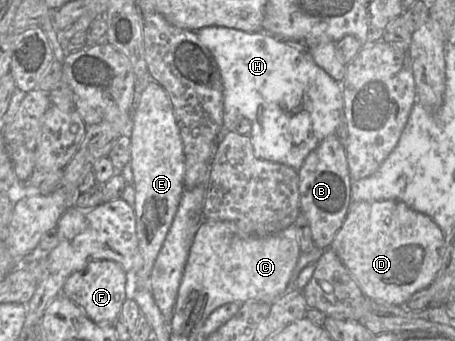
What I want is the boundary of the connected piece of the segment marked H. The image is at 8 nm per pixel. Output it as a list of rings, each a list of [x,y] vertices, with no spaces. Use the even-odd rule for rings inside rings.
[[[218,26],[204,27],[195,32],[213,55],[223,82],[223,124],[216,137],[216,145],[227,133],[234,132],[235,121],[244,117],[251,122],[249,137],[256,158],[281,163],[299,171],[306,157],[323,139],[335,133],[343,119],[341,83],[314,62],[304,45],[295,41],[284,40],[265,31],[245,32]]]

